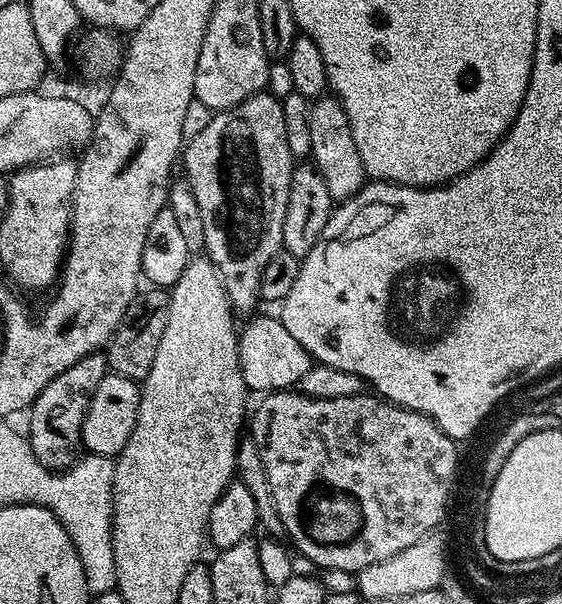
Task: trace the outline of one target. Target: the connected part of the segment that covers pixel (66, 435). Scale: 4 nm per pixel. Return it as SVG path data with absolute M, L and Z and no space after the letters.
M95 353L76 361L64 373L60 373L36 397L33 407L29 408L30 431L28 446L36 453L36 461L50 471L64 471L77 463L83 454L82 426L86 420L86 410L90 407L90 398L96 393L96 385L108 373L106 356Z

